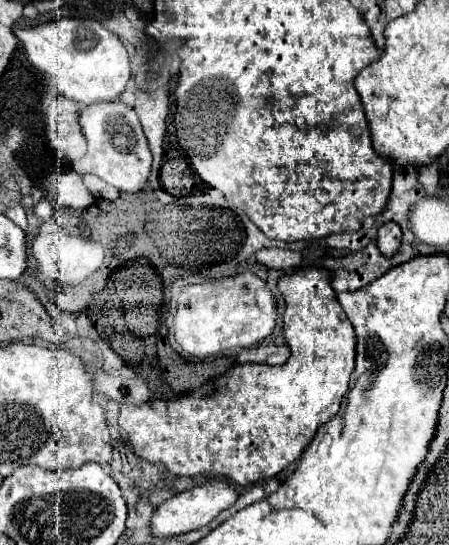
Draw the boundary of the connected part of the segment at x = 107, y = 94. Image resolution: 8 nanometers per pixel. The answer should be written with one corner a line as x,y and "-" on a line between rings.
63,17
31,29
19,29
17,37
27,59
37,69
45,71
65,97
85,107
101,101
115,101
131,77
125,45
95,19

